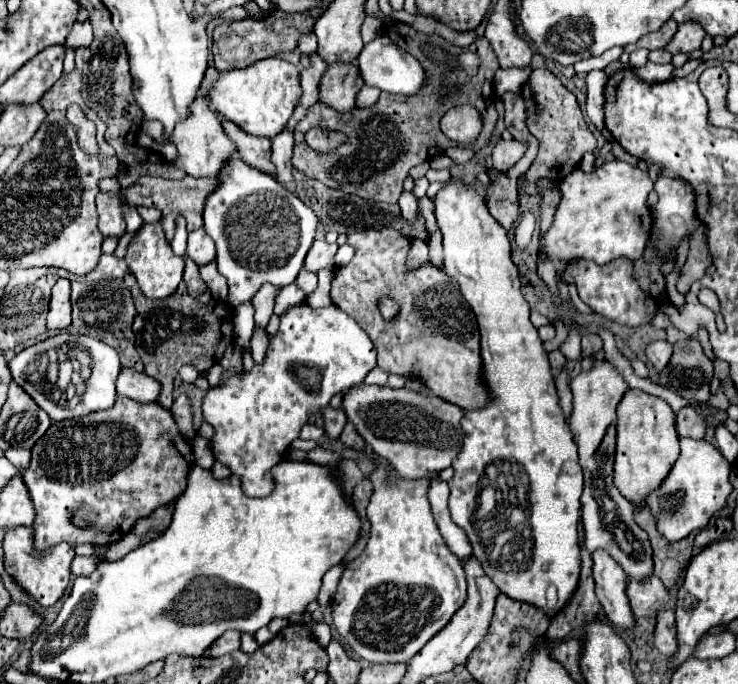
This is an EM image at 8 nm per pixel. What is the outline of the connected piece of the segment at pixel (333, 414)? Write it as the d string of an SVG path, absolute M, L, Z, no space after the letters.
M324 406L320 416L324 418L324 432L328 434L328 438L338 440L344 424L346 424L346 414L342 408L332 408L332 406Z

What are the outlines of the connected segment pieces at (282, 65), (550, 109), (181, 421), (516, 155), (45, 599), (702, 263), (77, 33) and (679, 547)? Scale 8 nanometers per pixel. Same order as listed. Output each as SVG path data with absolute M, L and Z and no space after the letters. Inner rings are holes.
M274 56L258 60L240 70L224 72L210 90L210 108L242 126L242 130L246 130L248 134L274 138L286 128L300 98L300 68Z
M534 70L528 80L538 80L534 94L520 94L520 96L524 98L524 104L526 104L526 128L532 136L538 138L540 150L538 150L538 156L532 162L530 170L524 174L524 180L528 182L524 192L536 196L538 194L536 182L540 178L548 176L548 178L554 178L556 182L560 182L564 176L568 176L572 170L576 170L584 152L596 150L596 138L582 116L576 96L572 92L568 92L550 70Z
M180 394L174 404L172 404L172 414L176 418L176 424L180 426L180 432L192 440L192 436L196 434L196 430L192 428L192 402L186 394Z
M500 140L492 150L492 164L494 164L496 172L500 172L500 174L508 172L522 158L524 150L526 150L526 144L518 142L518 140L510 140L510 142Z
M16 526L10 528L4 536L4 564L6 570L18 580L18 584L32 594L42 606L52 606L66 590L70 582L70 564L74 560L74 548L70 544L58 544L50 550L38 552L34 548L34 528L32 526Z
M700 226L700 228L696 230L696 234L692 236L688 260L686 260L686 264L684 264L684 268L682 268L682 276L680 276L680 280L678 280L678 292L688 292L690 286L706 274L706 268L710 266L710 262L712 262L712 258L710 258L710 254L708 254L704 226Z
M88 20L84 22L76 22L72 32L66 38L66 46L68 48L78 48L78 46L90 46L92 42L92 26Z
M656 522L646 528L654 548L654 576L658 576L666 588L676 586L682 570L688 566L694 554L694 534L680 542L664 542L656 530Z

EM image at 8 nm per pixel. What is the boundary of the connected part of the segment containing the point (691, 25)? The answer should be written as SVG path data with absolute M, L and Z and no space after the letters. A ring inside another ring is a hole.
M686 22L678 26L676 38L672 38L672 42L668 42L666 50L676 56L676 54L694 54L696 50L700 50L702 40L704 40L704 28L696 22Z

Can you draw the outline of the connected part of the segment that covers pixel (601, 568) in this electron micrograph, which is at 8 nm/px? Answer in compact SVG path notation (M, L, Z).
M598 550L592 554L594 568L592 576L596 580L596 596L602 604L602 610L608 620L612 620L618 628L630 630L636 624L636 618L630 610L630 602L626 596L628 576L624 570L612 560L612 556L604 554L604 550Z

